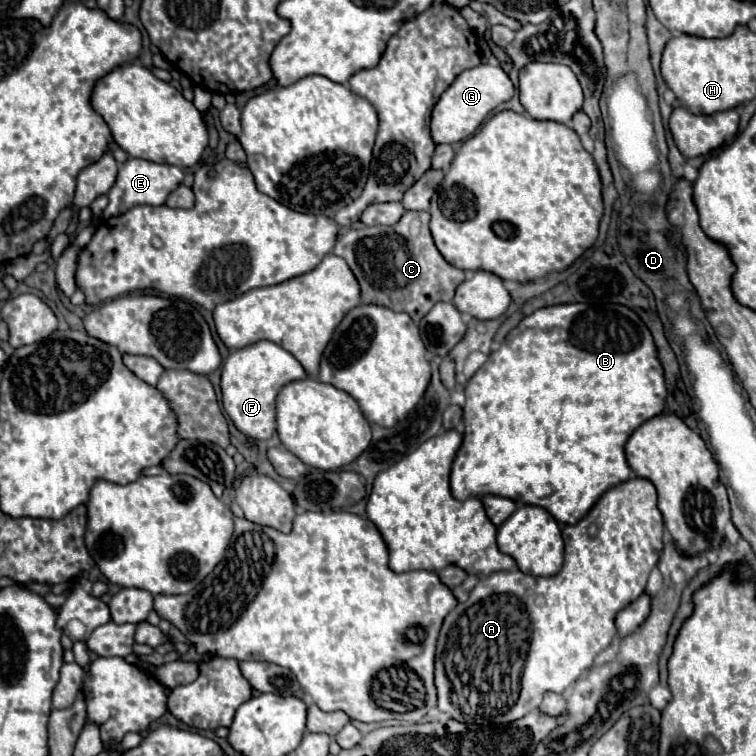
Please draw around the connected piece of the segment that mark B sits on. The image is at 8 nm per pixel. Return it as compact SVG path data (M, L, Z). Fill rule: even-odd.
M565 303L543 307L531 315L527 315L515 329L509 331L505 341L497 351L489 355L485 365L469 379L465 387L465 437L463 445L453 461L451 471L451 493L455 499L463 501L467 497L483 497L483 495L499 495L513 499L519 505L539 505L547 509L559 523L577 523L587 515L587 511L597 503L597 499L611 487L631 479L631 467L625 461L625 443L631 433L645 421L661 415L665 411L665 373L663 365L657 357L657 347L653 341L651 331L639 319L639 315L625 307L625 305L609 305L609 307L595 307L587 303Z

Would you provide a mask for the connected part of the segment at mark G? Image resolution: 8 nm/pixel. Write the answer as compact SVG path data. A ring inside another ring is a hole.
M479 65L473 69L463 71L455 83L441 95L439 103L433 109L431 117L431 137L433 141L439 143L459 143L469 139L477 127L483 123L483 119L501 103L509 101L513 97L515 89L509 79L509 75L501 67L493 65Z

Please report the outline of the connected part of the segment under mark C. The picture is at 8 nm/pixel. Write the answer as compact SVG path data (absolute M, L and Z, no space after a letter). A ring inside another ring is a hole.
M407 211L399 223L391 225L391 227L361 227L361 229L351 229L347 231L343 237L337 239L333 253L343 257L349 265L349 269L355 273L359 285L361 285L361 303L373 303L373 305L381 305L381 307L389 307L393 311L403 311L407 315L411 315L411 319L415 323L419 323L423 319L423 315L427 315L427 311L431 311L431 307L439 301L451 301L455 295L455 289L459 287L459 283L463 283L465 273L457 267L453 267L451 263L447 263L443 259L443 255L437 251L433 239L431 239L431 231L429 231L429 211Z

